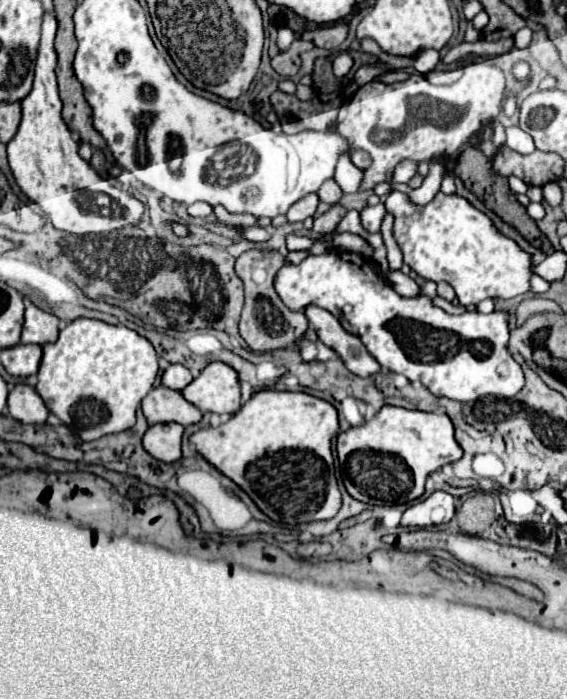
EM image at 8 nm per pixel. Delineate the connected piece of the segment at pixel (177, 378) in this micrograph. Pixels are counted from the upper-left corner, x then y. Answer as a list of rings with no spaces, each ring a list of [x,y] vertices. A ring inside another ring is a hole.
[[[172,363],[162,371],[162,385],[168,389],[174,389],[174,391],[184,389],[192,379],[194,379],[192,373],[180,363]]]

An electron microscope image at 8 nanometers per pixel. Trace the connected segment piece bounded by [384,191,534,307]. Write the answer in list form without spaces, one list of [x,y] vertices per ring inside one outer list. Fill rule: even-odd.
[[[442,191],[438,193],[438,199],[440,199],[440,207],[444,209],[442,217],[434,219],[434,213],[432,213],[432,221],[422,221],[422,217],[424,217],[422,205],[416,205],[414,201],[410,201],[408,195],[388,195],[384,205],[386,205],[386,211],[394,215],[394,239],[398,243],[398,247],[402,249],[404,263],[428,281],[450,283],[452,289],[456,291],[458,301],[464,307],[478,305],[482,299],[488,299],[488,297],[492,297],[492,299],[496,299],[496,297],[512,299],[516,295],[528,293],[530,291],[530,279],[534,275],[532,255],[526,253],[510,237],[498,233],[494,221],[488,215],[484,215],[482,211],[478,211],[468,199],[458,195],[458,203],[456,203],[456,195],[444,195]]]

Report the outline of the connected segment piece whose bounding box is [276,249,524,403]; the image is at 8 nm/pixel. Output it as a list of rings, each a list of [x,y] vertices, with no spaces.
[[[336,249],[322,255],[308,255],[300,265],[286,265],[278,271],[276,291],[292,311],[304,311],[306,305],[318,305],[336,315],[344,329],[358,335],[368,353],[380,367],[408,377],[412,383],[422,383],[436,397],[454,401],[476,401],[482,395],[514,397],[524,387],[524,373],[506,349],[508,343],[508,315],[492,311],[490,315],[466,311],[464,315],[448,315],[444,309],[432,305],[428,297],[402,299],[382,275],[378,275],[362,255],[340,253]]]

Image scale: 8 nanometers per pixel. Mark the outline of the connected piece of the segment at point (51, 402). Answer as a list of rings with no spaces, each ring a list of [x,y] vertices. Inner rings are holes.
[[[74,319],[64,329],[54,343],[46,343],[44,355],[38,369],[36,391],[46,403],[48,411],[54,413],[70,431],[74,431],[82,441],[96,441],[110,433],[122,433],[136,423],[136,409],[146,393],[152,389],[158,375],[158,355],[148,339],[138,335],[128,327],[108,325],[96,319]]]

